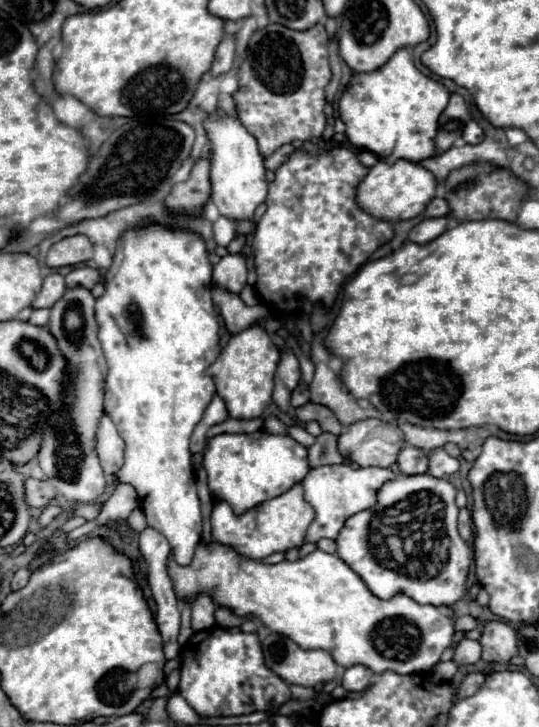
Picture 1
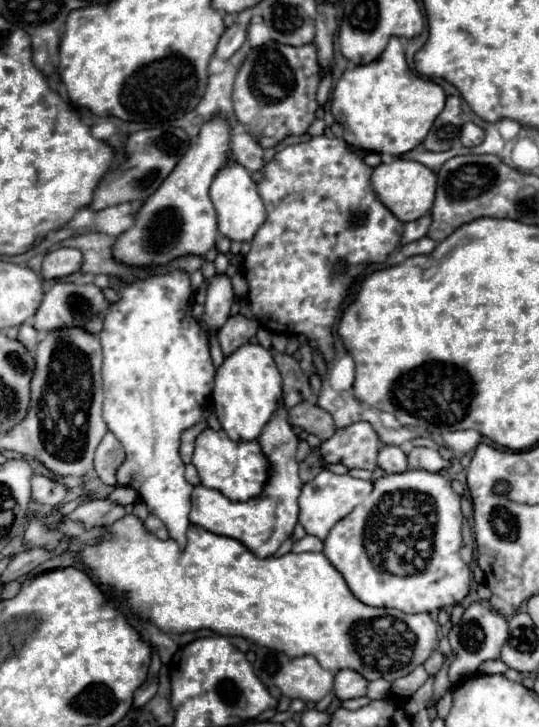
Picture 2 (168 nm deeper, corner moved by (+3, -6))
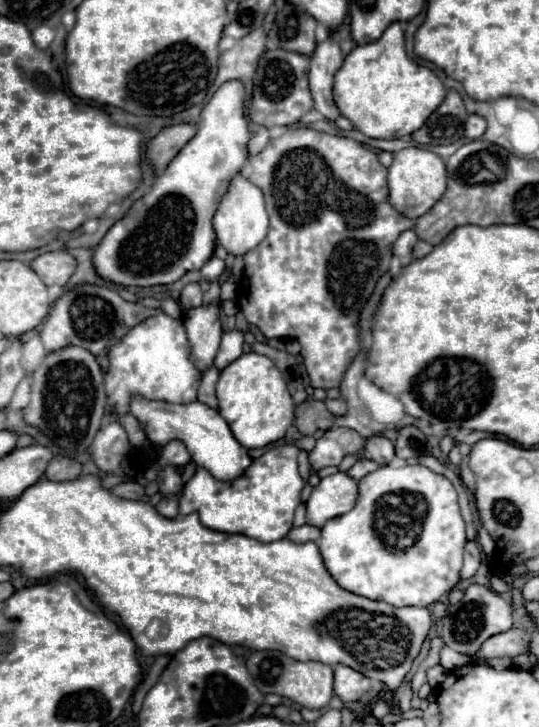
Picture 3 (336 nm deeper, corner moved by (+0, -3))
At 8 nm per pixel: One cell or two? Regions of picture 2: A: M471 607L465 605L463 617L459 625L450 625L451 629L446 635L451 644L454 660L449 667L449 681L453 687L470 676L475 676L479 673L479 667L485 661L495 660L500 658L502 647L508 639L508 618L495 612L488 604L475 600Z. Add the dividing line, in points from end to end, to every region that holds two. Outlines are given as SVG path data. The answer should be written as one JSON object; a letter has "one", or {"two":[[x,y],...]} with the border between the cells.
{"A":"one"}

